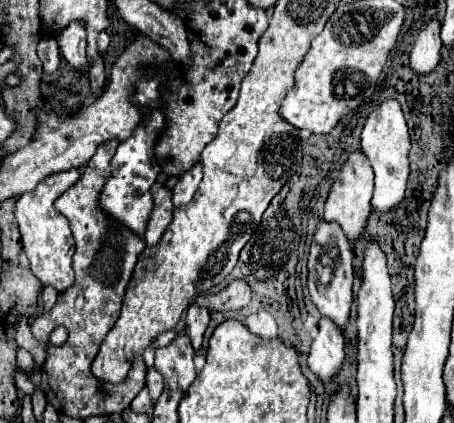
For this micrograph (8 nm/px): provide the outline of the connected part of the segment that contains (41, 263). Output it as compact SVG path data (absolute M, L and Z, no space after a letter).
M68 169L64 173L54 173L46 177L34 191L24 193L16 201L16 219L22 233L22 245L30 259L32 273L42 281L42 285L52 285L60 293L66 291L74 283L74 269L72 269L72 255L74 255L74 239L70 231L68 219L54 209L54 201L80 177L80 169Z

